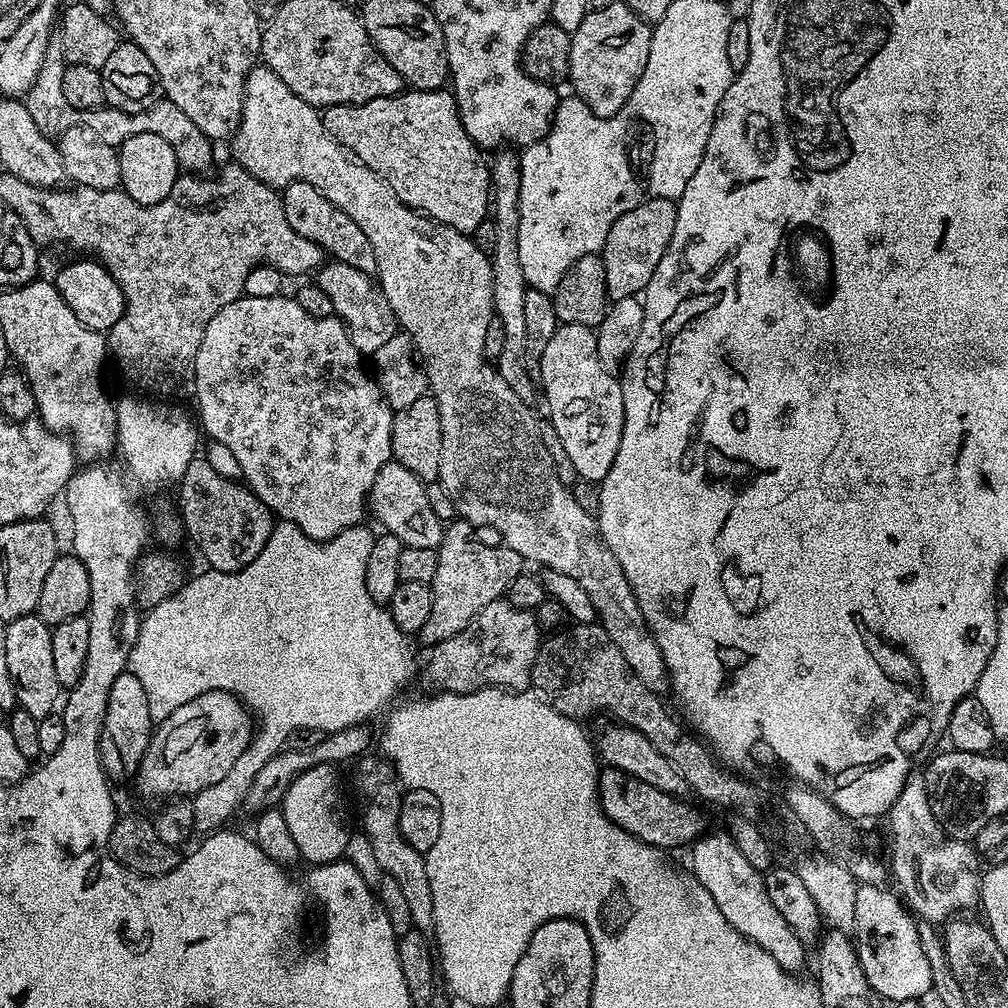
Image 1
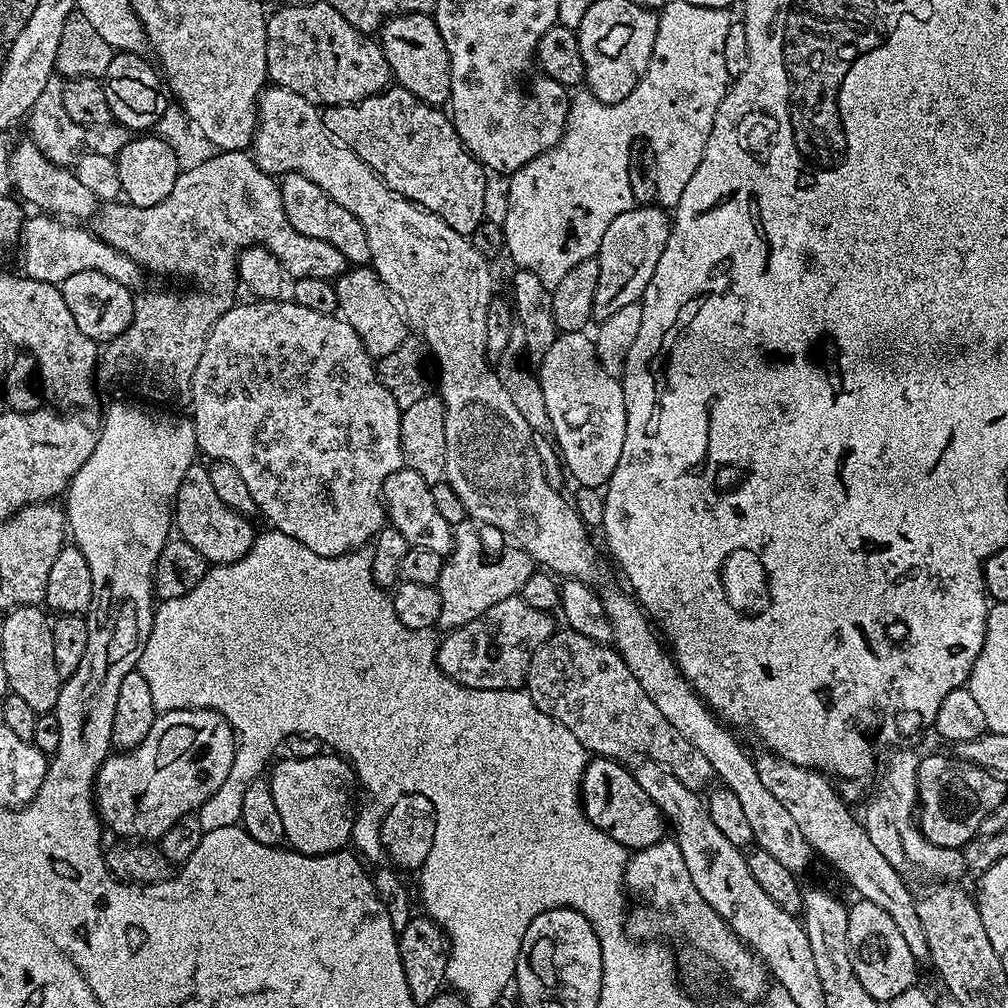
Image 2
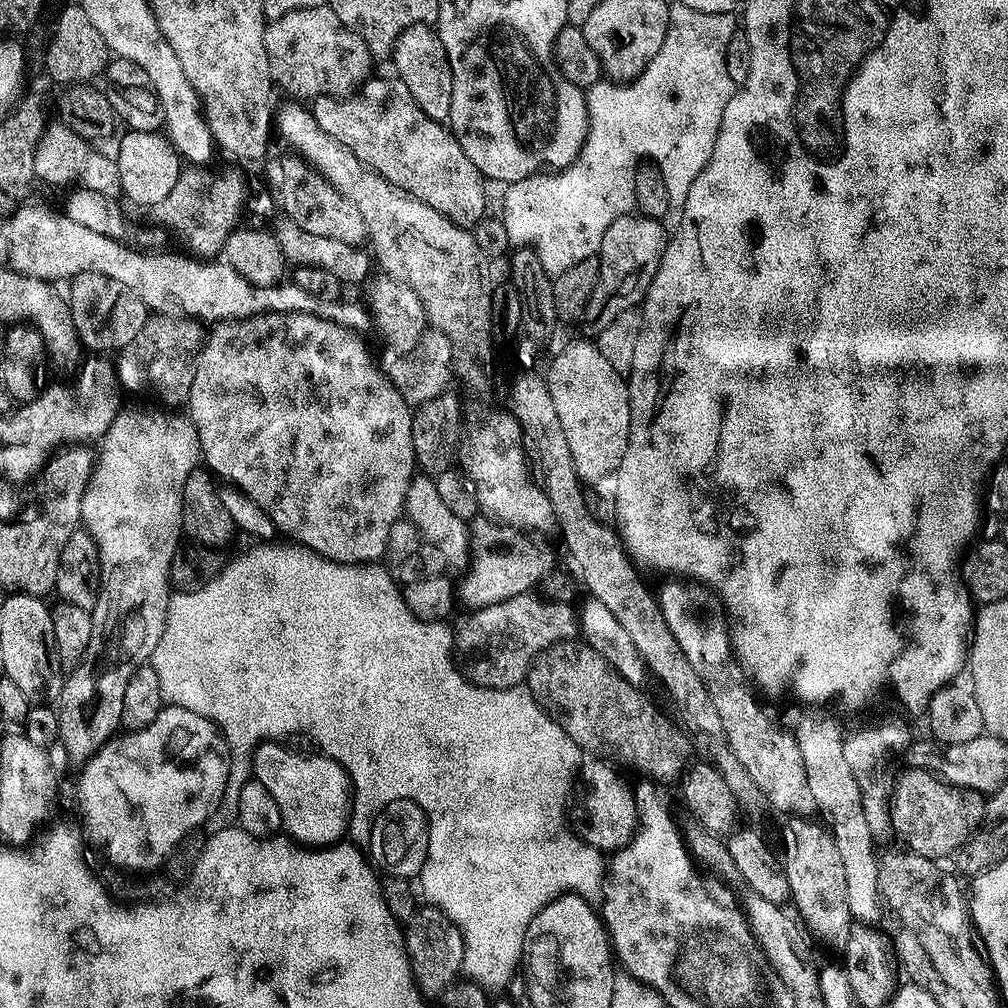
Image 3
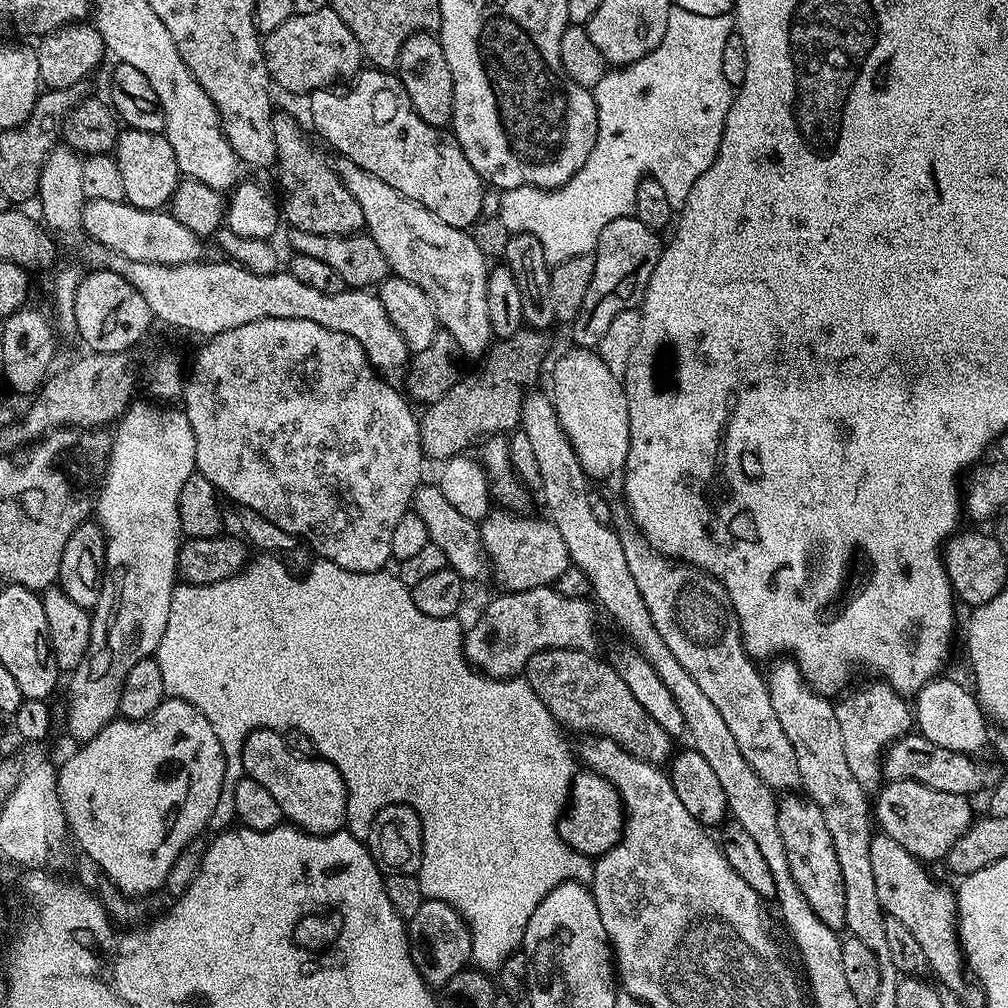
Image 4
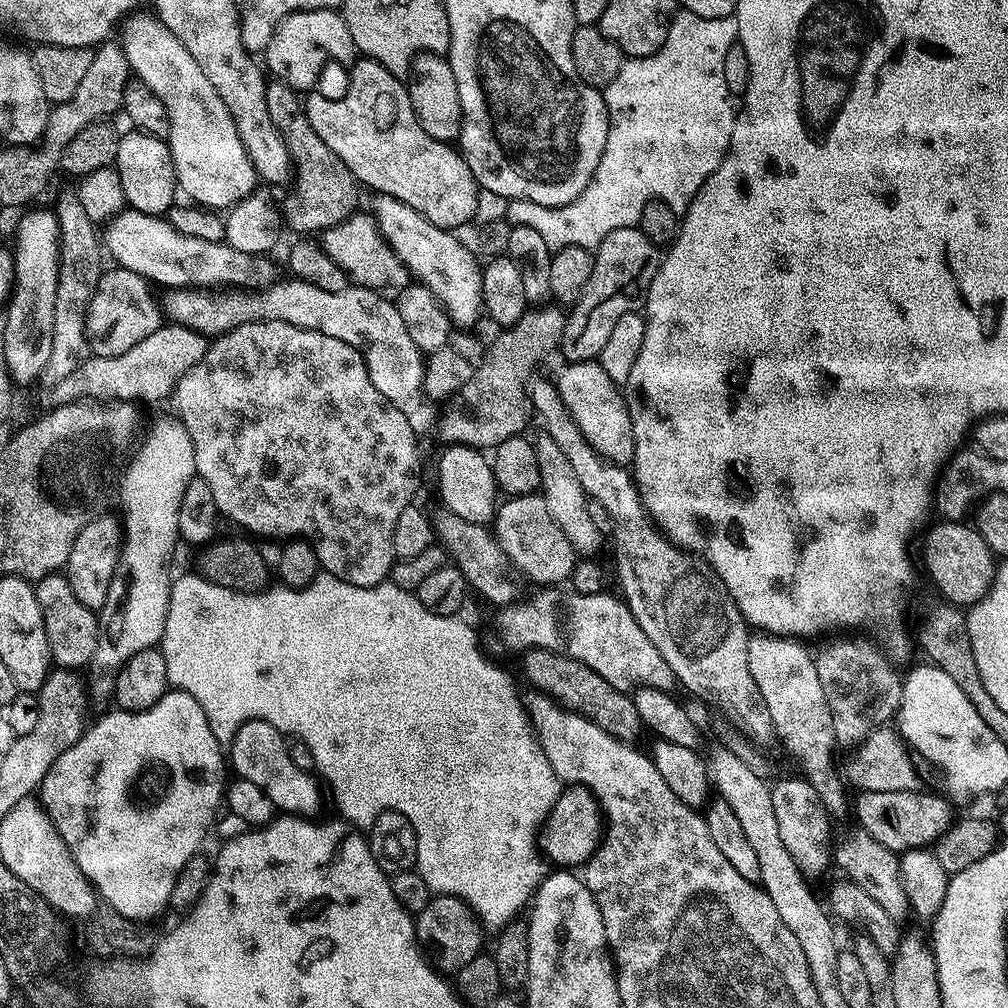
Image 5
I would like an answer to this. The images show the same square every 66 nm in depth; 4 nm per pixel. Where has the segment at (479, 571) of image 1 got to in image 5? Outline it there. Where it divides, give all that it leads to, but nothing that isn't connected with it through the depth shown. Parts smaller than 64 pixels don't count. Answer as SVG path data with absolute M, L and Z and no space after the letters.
M543 495L514 496L505 501L505 504L503 501L497 507L494 517L494 535L504 551L505 561L513 569L516 567L526 579L540 584L536 586L560 586L563 580L565 583L577 564L578 554L554 518L550 518L550 510Z

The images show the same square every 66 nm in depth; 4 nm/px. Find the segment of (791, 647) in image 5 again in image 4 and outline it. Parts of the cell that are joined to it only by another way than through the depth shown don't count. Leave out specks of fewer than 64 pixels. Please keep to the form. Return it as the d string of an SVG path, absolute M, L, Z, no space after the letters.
M794 662L776 664L766 672L770 702L786 738L794 746L794 754L800 771L800 783L807 799L817 804L826 818L830 838L834 838L834 850L842 866L844 893L849 913L872 916L878 912L874 874L868 861L868 847L874 835L874 820L870 815L870 796L850 774L846 766L846 753L842 751L842 732L838 726L836 710L827 695L821 694L804 679L800 667Z

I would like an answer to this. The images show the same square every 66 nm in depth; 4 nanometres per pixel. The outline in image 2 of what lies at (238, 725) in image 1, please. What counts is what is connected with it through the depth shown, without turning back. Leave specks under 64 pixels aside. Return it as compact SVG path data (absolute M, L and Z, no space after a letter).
M179 708L173 712L162 712L157 715L154 726L150 726L150 734L146 734L146 738L136 748L117 751L115 754L109 755L108 759L100 765L100 773L96 775L96 807L100 813L100 819L103 827L108 828L112 832L117 832L117 837L131 838L141 842L158 842L166 834L166 830L173 828L179 820L184 816L191 816L202 806L202 802L206 802L213 794L214 790L218 790L218 786L222 786L222 782L226 782L226 774L230 774L230 766L232 759L236 753L236 737L232 735L232 727L230 722L209 708Z

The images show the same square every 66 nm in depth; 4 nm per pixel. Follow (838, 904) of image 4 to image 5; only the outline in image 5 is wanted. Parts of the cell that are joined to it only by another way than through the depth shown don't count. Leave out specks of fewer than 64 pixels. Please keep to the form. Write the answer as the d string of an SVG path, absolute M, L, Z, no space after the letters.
M796 776L790 777L789 780L780 780L777 784L773 783L770 802L774 802L774 818L778 821L778 834L786 845L790 858L794 860L794 866L805 878L811 878L822 875L827 870L828 864L830 868L833 863L833 821L823 802L818 798L818 790L814 790L814 786L810 786L808 780Z

